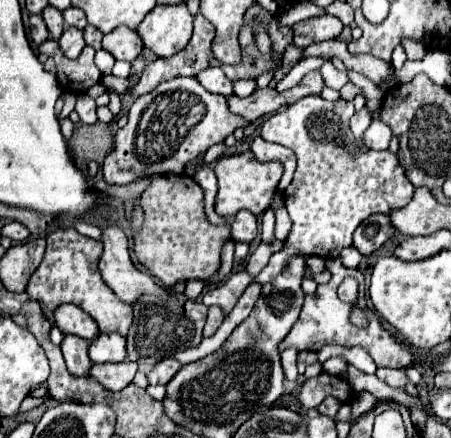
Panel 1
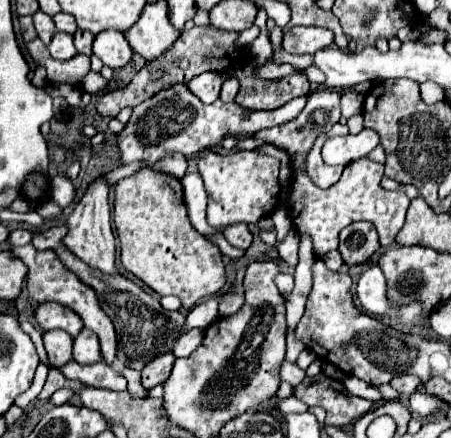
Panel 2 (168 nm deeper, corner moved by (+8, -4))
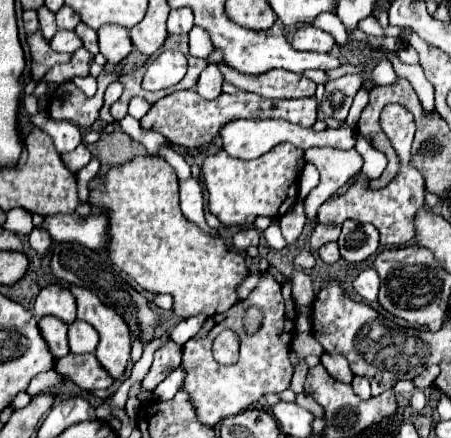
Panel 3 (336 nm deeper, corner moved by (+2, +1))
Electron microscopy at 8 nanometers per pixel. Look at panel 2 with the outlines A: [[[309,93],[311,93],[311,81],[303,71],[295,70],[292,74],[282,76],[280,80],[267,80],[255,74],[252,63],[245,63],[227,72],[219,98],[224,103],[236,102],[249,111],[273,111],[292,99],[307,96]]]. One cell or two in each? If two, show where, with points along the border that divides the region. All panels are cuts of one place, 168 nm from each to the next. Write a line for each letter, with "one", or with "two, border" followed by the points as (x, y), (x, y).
A: two, border (226, 77), (229, 75), (233, 76), (239, 82), (234, 98), (235, 101)

